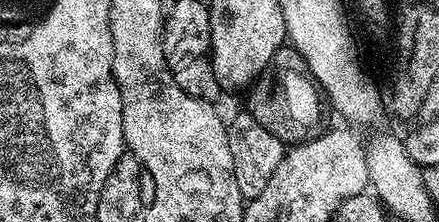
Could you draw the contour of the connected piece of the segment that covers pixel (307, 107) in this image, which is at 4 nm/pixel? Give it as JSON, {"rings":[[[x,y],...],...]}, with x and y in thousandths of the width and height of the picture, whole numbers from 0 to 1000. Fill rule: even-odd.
{"rings":[[[640,216],[610,302],[563,392],[563,509],[606,595],[633,613],[649,649],[688,644],[722,599],[733,423],[711,338],[695,311],[692,261],[667,216]]]}

